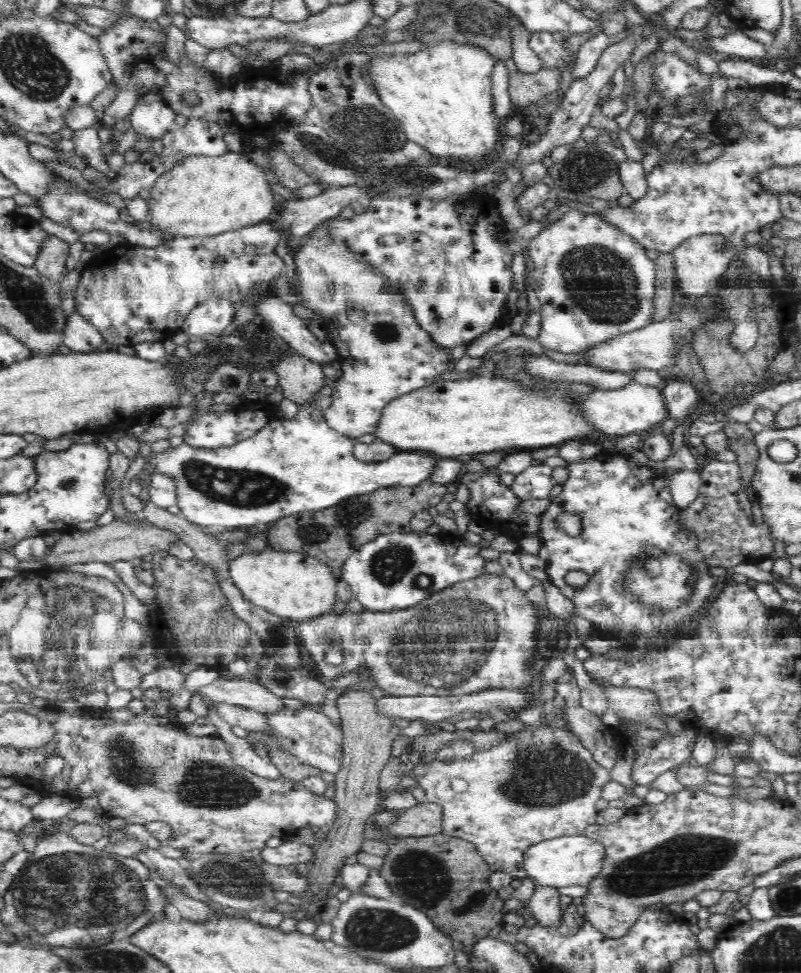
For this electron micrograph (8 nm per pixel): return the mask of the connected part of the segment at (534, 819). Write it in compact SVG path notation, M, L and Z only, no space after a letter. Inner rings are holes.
M566 708L563 710L555 710L557 713L557 718L555 720L542 720L548 727L531 727L530 725L525 725L524 730L512 735L511 739L499 742L494 748L490 748L490 750L476 752L476 754L468 760L452 759L444 762L429 759L428 763L420 763L413 770L414 778L417 779L419 786L425 790L426 802L434 802L444 807L444 833L474 844L476 849L478 849L479 854L484 858L484 861L490 865L492 872L504 871L507 872L507 874L510 874L512 878L522 880L527 877L526 869L524 867L525 854L532 848L532 846L562 836L577 836L584 834L586 828L590 828L590 826L593 826L597 821L599 811L596 810L596 802L600 800L602 787L612 781L612 778L610 777L610 769L602 766L595 759L593 752L589 748L586 748L576 735L567 731L568 726L566 726L563 719L558 715L561 711L566 712Z

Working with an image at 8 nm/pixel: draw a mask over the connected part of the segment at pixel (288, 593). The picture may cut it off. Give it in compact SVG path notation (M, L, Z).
M268 548L266 551L235 558L228 564L228 571L246 600L280 618L302 623L334 613L336 582L339 578L320 558L302 552Z

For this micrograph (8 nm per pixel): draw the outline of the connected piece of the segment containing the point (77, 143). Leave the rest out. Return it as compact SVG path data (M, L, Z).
M90 126L87 129L73 131L72 137L75 155L87 159L87 165L104 173L107 183L113 182L117 178L117 173L110 169L106 162L106 157L101 151L104 145L98 137L98 131Z

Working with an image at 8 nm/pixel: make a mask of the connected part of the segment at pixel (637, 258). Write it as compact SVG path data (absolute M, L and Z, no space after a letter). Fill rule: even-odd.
M567 209L565 213L558 216L558 220L552 223L546 230L543 230L538 236L525 242L529 258L532 259L534 270L532 276L534 279L533 290L536 292L538 300L541 302L541 328L540 338L537 342L544 348L551 349L561 353L580 353L582 350L591 348L610 338L628 333L634 330L641 330L648 325L648 318L652 314L652 302L654 302L654 282L655 274L654 261L646 255L646 249L633 241L632 237L626 236L622 231L615 229L614 226L607 225L596 214L588 214L583 211Z

